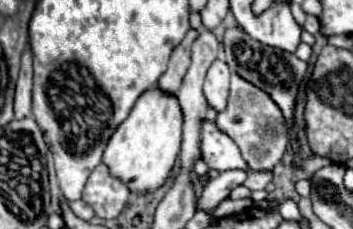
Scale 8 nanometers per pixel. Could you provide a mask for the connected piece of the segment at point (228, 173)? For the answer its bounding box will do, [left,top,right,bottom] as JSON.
[197,170,247,210]

